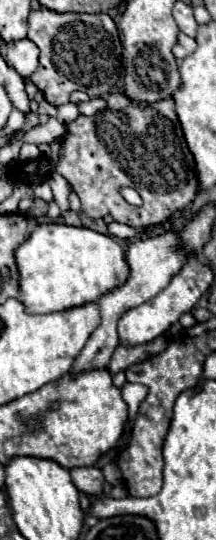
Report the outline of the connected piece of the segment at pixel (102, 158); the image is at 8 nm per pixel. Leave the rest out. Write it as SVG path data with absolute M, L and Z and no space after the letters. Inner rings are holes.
M110 93L106 103L106 109L96 115L78 115L76 121L66 125L60 161L56 165L46 159L18 163L16 177L28 181L32 175L58 171L76 189L82 201L82 213L90 219L112 215L118 223L146 227L174 217L190 205L200 191L194 157L186 147L186 139L174 111L174 99L170 97L144 105L134 103L134 99L126 93ZM120 187L136 189L142 197L142 205L136 207L126 203L118 193Z

